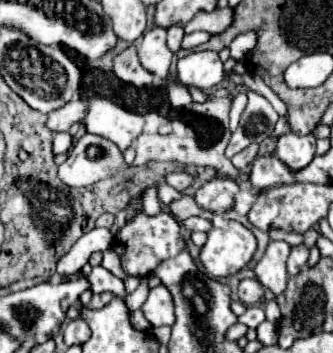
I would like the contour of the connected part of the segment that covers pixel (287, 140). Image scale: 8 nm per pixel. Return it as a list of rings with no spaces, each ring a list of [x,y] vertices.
[[[286,132],[276,142],[276,156],[292,172],[298,172],[306,168],[316,156],[316,136],[314,134],[296,136],[292,132]]]

